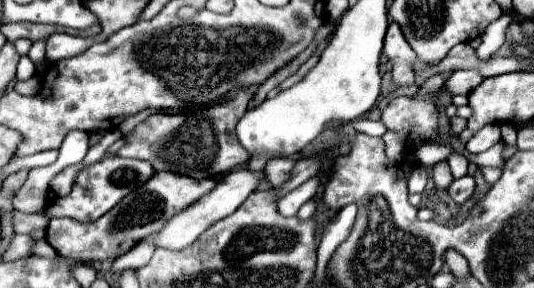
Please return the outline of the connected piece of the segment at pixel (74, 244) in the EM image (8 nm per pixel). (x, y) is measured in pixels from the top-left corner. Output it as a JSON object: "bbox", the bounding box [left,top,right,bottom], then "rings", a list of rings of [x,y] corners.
{"bbox":[45,172,215,262],"rings":[[[155,172],[139,190],[133,190],[119,206],[115,206],[111,212],[107,212],[99,222],[77,222],[71,218],[53,218],[47,226],[45,240],[57,250],[61,256],[73,256],[81,262],[95,262],[95,260],[115,260],[121,254],[129,252],[137,242],[141,242],[145,236],[161,230],[167,220],[171,220],[181,210],[195,204],[199,198],[203,198],[207,192],[215,188],[215,178],[189,178],[173,172]]]}

